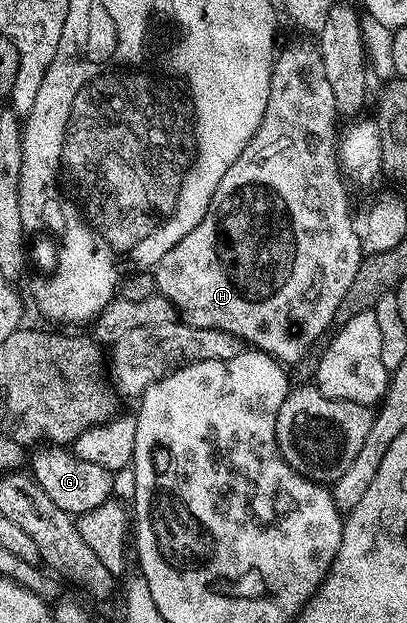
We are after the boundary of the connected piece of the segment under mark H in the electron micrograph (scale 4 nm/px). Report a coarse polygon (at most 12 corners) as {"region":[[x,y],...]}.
{"region":[[318,41],[153,267],[193,328],[284,364],[365,251]]}

